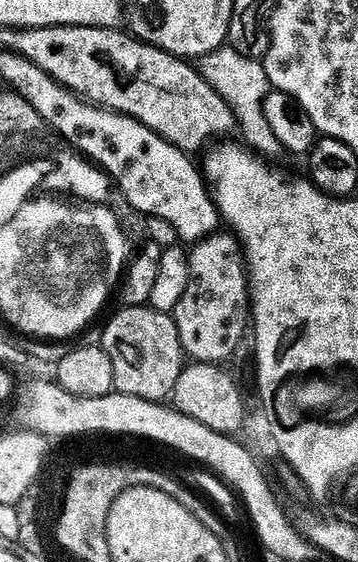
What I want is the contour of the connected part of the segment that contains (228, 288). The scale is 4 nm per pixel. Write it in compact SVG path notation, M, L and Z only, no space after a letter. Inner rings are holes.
M215 232L208 235L207 238L200 239L198 242L193 243L189 247L188 253L190 255L190 279L188 280L188 289L184 292L184 296L180 300L180 304L176 304L176 308L173 312L174 323L176 328L180 332L180 344L182 345L185 357L193 360L194 362L209 362L211 364L226 364L226 361L237 352L242 346L242 341L247 341L248 327L252 322L252 303L250 300L250 280L248 277L248 271L244 261L244 255L242 253L242 243L238 241L237 237L233 233Z

